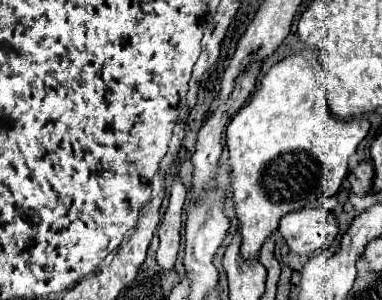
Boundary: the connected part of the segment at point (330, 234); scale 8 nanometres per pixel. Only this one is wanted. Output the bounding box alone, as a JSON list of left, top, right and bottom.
[278,207,338,255]

